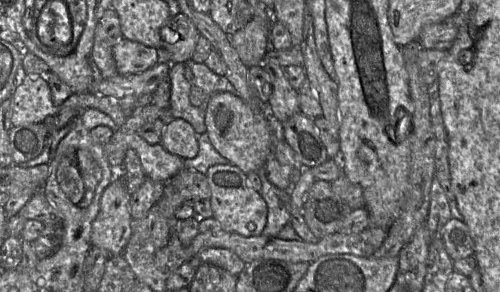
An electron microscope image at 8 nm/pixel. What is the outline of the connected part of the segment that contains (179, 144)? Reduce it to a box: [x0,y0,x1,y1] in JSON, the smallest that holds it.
[161,118,199,159]

